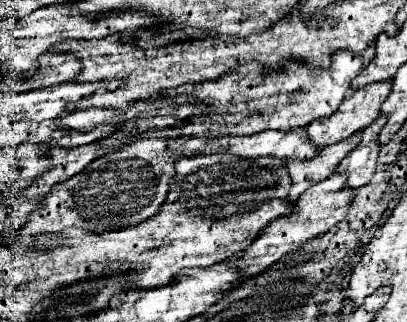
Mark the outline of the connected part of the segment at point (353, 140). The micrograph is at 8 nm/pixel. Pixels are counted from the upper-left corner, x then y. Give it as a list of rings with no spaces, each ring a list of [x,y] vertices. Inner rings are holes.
[[[355,132],[353,136],[349,136],[349,138],[345,138],[345,140],[337,142],[337,144],[321,148],[319,156],[311,158],[311,160],[289,160],[287,168],[289,168],[291,180],[293,180],[289,202],[297,200],[297,196],[301,196],[301,192],[309,190],[313,184],[329,178],[337,170],[339,162],[353,148],[357,148],[357,144],[361,142],[361,134],[363,132]]]

